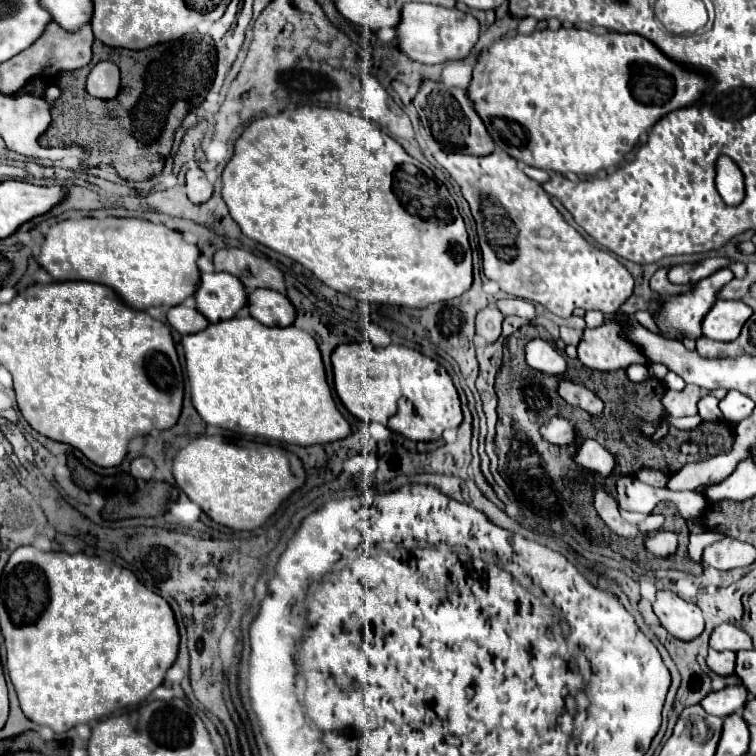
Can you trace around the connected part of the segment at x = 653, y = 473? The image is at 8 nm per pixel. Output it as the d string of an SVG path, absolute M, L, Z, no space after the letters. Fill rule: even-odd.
M638 469L634 473L634 477L640 479L642 483L652 485L652 487L666 487L668 485L668 475L658 469Z

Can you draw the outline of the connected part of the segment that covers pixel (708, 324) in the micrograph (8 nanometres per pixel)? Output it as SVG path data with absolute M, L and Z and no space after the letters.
M718 299L702 321L702 335L714 341L734 341L752 309L742 301Z

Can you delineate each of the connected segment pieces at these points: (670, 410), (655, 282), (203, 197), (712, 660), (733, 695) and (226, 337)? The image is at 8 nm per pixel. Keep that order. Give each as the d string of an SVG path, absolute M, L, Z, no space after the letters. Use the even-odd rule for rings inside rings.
M686 385L684 391L676 393L676 391L670 391L670 393L664 393L662 397L662 405L664 405L664 411L672 417L686 417L686 415L696 415L696 403L700 397L704 395L714 395L716 399L724 399L726 391L724 389L716 389L716 391L704 391L696 385Z
M664 267L662 269L658 269L654 275L652 275L652 279L650 279L650 287L658 293L658 295L672 295L672 293L682 293L682 291L686 291L686 289L690 289L692 285L688 285L688 287L674 287L672 283L668 283L668 279L666 279L666 275L664 275Z
M192 167L186 173L186 193L192 203L204 203L212 197L212 183L202 169Z
M710 649L708 657L706 657L708 667L718 673L718 675L734 675L734 667L736 667L736 653L734 651L716 651Z
M738 685L738 687L724 687L720 691L708 693L700 705L706 709L706 713L728 717L740 711L746 705L746 699L748 699L748 691L742 685Z
M234 317L182 337L192 405L200 417L216 427L242 435L256 435L294 445L332 443L350 435L350 425L338 411L326 383L320 349L310 333L290 327L267 327L254 317Z

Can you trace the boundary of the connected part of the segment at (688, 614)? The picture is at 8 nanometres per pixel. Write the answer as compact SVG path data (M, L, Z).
M658 591L652 607L662 627L676 639L690 641L704 631L702 611L672 591Z

